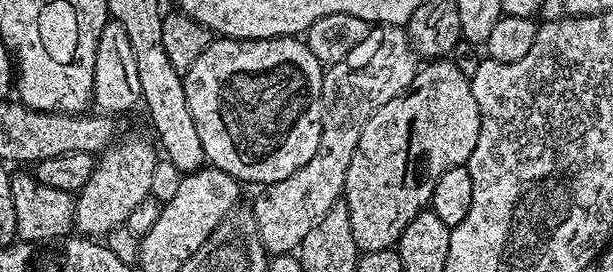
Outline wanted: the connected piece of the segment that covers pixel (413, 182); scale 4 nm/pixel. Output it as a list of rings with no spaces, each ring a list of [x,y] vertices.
[[[450,58],[419,67],[405,92],[392,98],[392,102],[384,102],[370,115],[364,130],[360,130],[356,154],[352,154],[352,163],[348,165],[344,203],[348,206],[348,218],[352,218],[352,238],[356,238],[359,253],[394,248],[408,222],[429,209],[440,174],[461,168],[469,160],[472,150],[476,150],[476,138],[480,138],[480,106],[476,106],[472,95],[470,77],[460,74]]]

